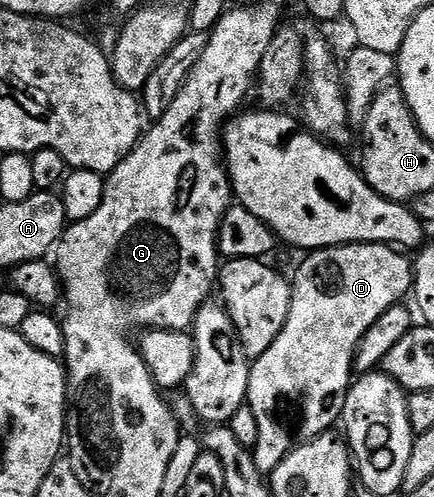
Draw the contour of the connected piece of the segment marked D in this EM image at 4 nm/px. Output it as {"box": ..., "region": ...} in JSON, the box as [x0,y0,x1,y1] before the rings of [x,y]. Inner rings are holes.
{"box":[246,245,414,475],"region":[[[336,245],[332,249],[317,249],[309,252],[305,256],[308,258],[297,267],[296,278],[291,278],[290,281],[292,298],[290,299],[290,311],[286,315],[286,323],[282,327],[282,331],[278,331],[278,339],[274,339],[274,343],[270,343],[270,347],[266,347],[264,354],[251,362],[252,370],[250,371],[246,403],[254,411],[254,419],[258,422],[258,443],[254,454],[258,471],[263,475],[273,473],[278,467],[278,463],[282,463],[282,459],[286,459],[286,455],[290,455],[290,451],[294,451],[297,445],[303,445],[305,441],[321,437],[323,433],[329,432],[333,428],[332,424],[335,421],[337,424],[343,418],[344,400],[354,380],[352,363],[356,358],[356,348],[362,335],[366,335],[366,331],[370,331],[370,327],[374,327],[374,323],[378,323],[378,315],[386,315],[386,311],[390,311],[390,307],[401,304],[405,300],[404,296],[407,293],[409,296],[413,292],[414,265],[409,258],[407,261],[403,256],[407,257],[399,248],[391,245]]]}

